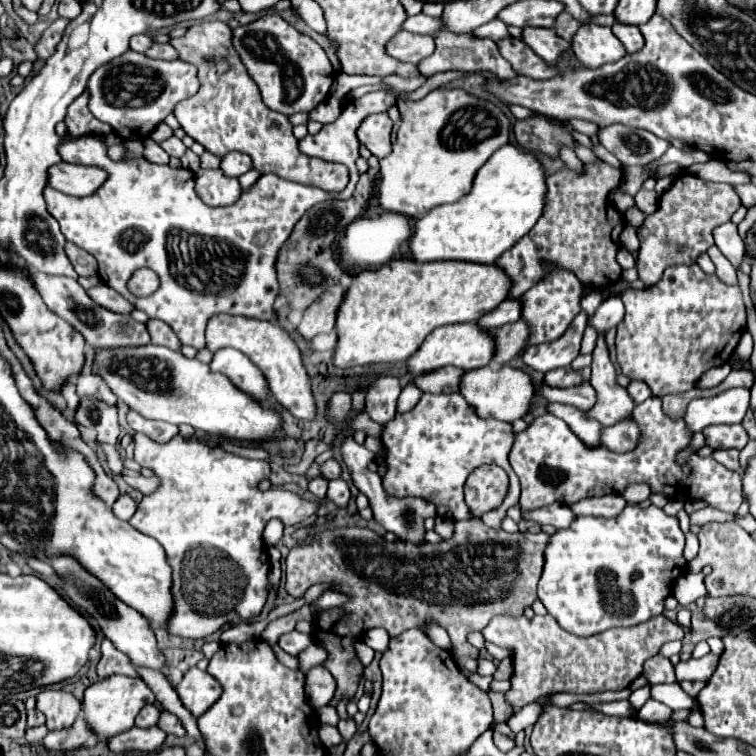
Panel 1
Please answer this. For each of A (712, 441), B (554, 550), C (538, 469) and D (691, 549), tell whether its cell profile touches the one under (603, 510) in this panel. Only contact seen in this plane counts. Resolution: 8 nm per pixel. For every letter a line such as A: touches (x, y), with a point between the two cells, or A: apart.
A: apart
B: touches (601, 516)
C: touches (594, 496)
D: apart

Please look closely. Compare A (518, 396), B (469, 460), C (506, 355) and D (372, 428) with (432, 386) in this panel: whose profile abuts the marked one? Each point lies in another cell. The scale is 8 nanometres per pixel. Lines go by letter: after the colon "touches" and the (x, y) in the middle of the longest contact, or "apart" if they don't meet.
A: touches (459, 381)
B: touches (441, 393)
C: apart
D: apart

